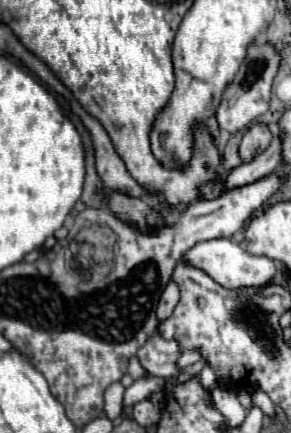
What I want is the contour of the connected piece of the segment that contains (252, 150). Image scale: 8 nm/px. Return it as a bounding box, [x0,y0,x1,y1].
[239,123,269,163]

